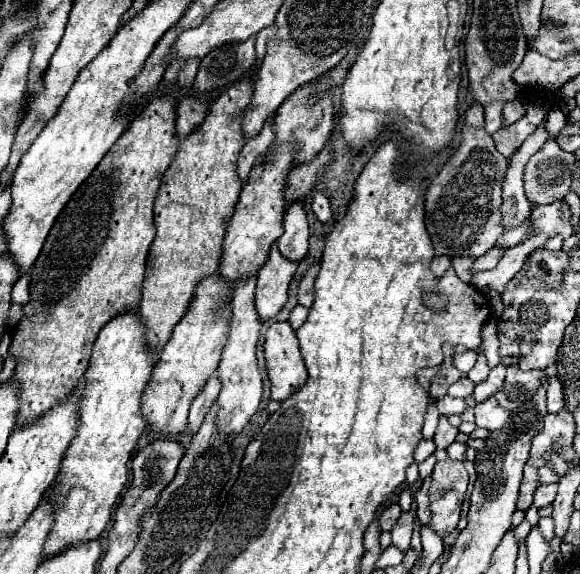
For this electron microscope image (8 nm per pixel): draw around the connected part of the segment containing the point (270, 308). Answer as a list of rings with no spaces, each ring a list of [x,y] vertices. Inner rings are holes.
[[[277,242],[271,244],[269,258],[257,272],[257,290],[255,290],[255,306],[263,322],[273,318],[287,302],[287,288],[295,270],[297,262],[285,260],[285,256],[281,256],[277,248]]]

